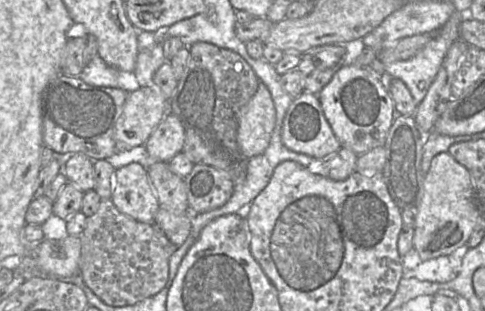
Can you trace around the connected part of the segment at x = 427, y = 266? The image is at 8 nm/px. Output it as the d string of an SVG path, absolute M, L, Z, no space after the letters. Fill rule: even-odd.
M464 245L449 255L422 261L413 269L404 268L403 276L440 283L451 281L459 274L468 249L468 246Z

